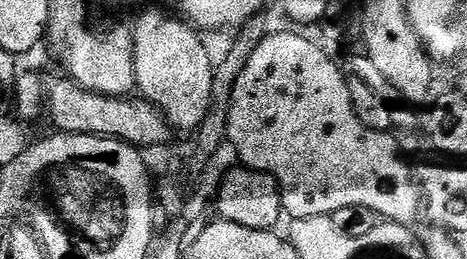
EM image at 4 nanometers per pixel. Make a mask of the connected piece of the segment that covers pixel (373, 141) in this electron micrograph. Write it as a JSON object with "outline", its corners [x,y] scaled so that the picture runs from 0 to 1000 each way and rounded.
{"outline":[[[619,116],[600,124],[593,135],[574,135],[552,170],[550,185],[535,205],[533,228],[525,243],[514,293],[507,297],[505,320],[499,328],[497,375],[488,394],[486,452],[486,548],[497,548],[497,568],[505,579],[505,598],[514,610],[512,625],[520,641],[542,660],[565,660],[572,676],[582,676],[591,691],[591,710],[600,722],[600,795],[606,826],[619,849],[653,846],[655,838],[681,838],[683,830],[713,830],[724,822],[724,807],[743,807],[749,792],[775,792],[775,807],[801,807],[801,822],[812,830],[816,849],[835,861],[861,861],[882,869],[891,830],[901,826],[904,772],[899,737],[893,734],[884,672],[878,645],[865,633],[865,614],[857,602],[857,583],[848,571],[848,552],[824,510],[814,498],[782,490],[771,471],[771,448],[760,413],[754,405],[754,363],[745,340],[747,309],[741,301],[739,278],[700,212],[704,201],[696,193],[683,162],[666,166],[660,151],[649,151],[642,135],[625,135]]]}

